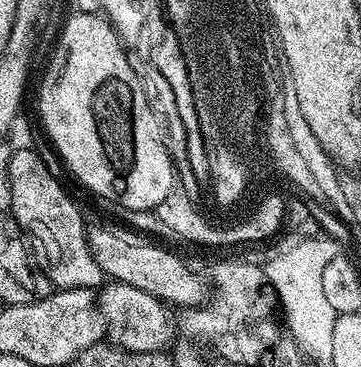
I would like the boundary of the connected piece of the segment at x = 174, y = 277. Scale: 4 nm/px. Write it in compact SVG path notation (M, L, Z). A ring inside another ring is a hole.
M122 224L113 225L91 225L88 230L92 256L100 264L107 279L132 284L132 288L140 288L140 292L148 292L162 302L178 306L177 308L193 308L207 301L207 279L205 282L196 271L190 270L184 259L177 258L172 251L162 247L165 245L151 240L145 233Z

